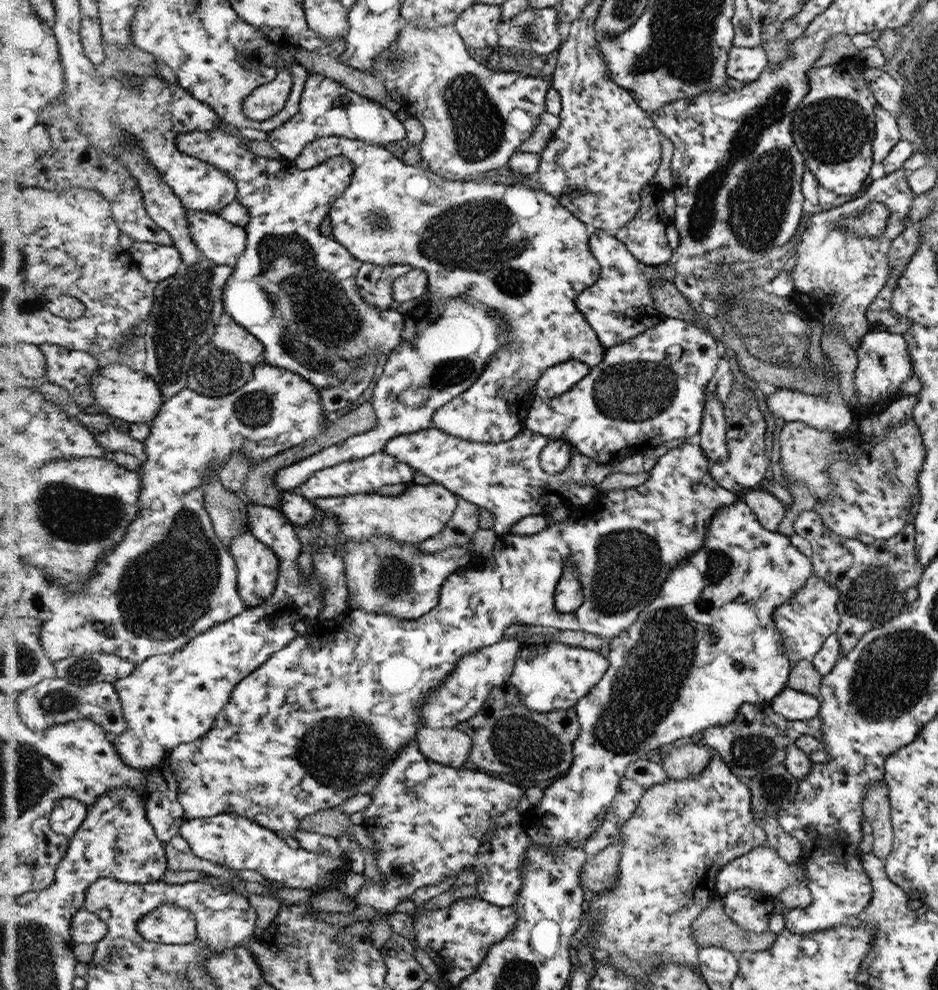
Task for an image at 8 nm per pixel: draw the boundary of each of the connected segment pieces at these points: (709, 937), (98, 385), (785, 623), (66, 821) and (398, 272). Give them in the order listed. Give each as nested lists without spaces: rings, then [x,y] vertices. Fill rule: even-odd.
[[[720,896],[711,901],[710,906],[692,924],[692,934],[700,948],[714,946],[741,953],[758,952],[770,948],[777,940],[777,934],[771,931],[758,934],[738,926],[725,914]]]
[[[115,362],[94,377],[95,397],[103,414],[117,417],[129,424],[153,423],[165,408],[165,394],[156,379],[146,372],[136,372],[124,363]]]
[[[813,572],[813,576],[806,581],[792,601],[774,609],[773,619],[777,629],[784,635],[785,653],[791,662],[812,660],[823,648],[830,634],[837,632],[841,624],[838,611],[840,600],[840,589],[826,582],[817,572]]]
[[[66,798],[51,815],[51,825],[56,833],[73,838],[90,815],[91,808],[80,799]]]
[[[363,263],[356,278],[357,290],[365,302],[377,307],[378,310],[388,310],[392,304],[392,295],[395,295],[393,285],[396,284],[397,278],[412,269],[412,266],[406,264],[378,266]]]

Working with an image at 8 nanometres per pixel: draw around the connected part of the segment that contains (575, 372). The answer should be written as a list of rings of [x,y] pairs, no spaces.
[[[570,360],[547,369],[536,382],[536,397],[549,399],[568,393],[577,382],[584,380],[591,368],[585,363]]]

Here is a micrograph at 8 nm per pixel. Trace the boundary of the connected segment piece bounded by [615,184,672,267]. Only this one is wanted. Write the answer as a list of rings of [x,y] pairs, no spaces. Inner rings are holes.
[[[650,184],[645,187],[642,193],[642,211],[638,212],[629,224],[618,229],[616,238],[622,240],[625,246],[633,253],[641,263],[648,266],[664,266],[669,264],[672,257],[671,246],[668,241],[668,225],[670,224],[669,215],[665,209],[665,194],[668,189],[662,185]]]

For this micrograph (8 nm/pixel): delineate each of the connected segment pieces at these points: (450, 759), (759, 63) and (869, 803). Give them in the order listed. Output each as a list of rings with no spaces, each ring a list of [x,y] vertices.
[[[423,724],[414,739],[432,762],[457,769],[469,764],[473,739],[458,727],[432,728]]]
[[[761,45],[755,47],[734,47],[730,53],[727,73],[730,78],[742,83],[756,80],[767,67],[767,58]]]
[[[878,782],[872,786],[864,800],[862,811],[872,827],[874,844],[872,853],[883,861],[893,851],[893,830],[890,820],[889,789],[885,782]]]

